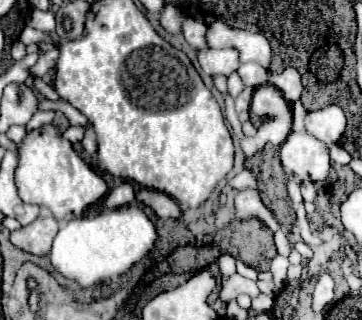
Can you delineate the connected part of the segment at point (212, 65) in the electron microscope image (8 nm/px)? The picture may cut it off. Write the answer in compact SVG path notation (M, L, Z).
M222 48L222 50L200 50L198 52L200 66L210 76L230 76L234 70L238 70L238 52L234 48Z

